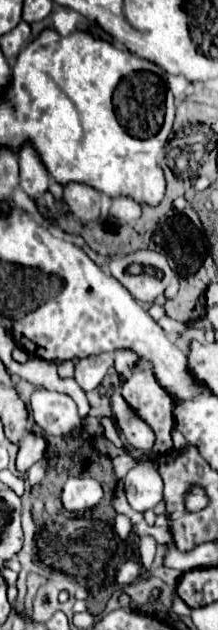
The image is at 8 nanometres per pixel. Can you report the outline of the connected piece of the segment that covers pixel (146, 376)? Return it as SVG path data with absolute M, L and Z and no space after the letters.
M151 369L135 371L135 373L127 379L127 383L121 387L121 395L123 395L123 399L127 401L127 405L135 411L135 415L139 415L139 417L153 429L153 433L155 433L155 437L157 437L157 441L155 441L155 445L153 445L153 451L155 451L157 455L173 453L171 433L173 433L173 429L175 429L175 415L173 415L173 411L175 411L177 399L175 399L167 389L163 389L163 387L159 385L159 381L155 379L153 371L151 371Z

